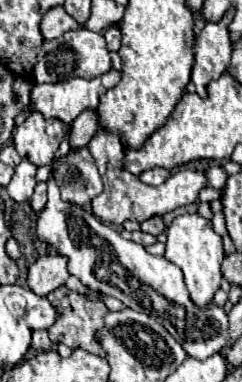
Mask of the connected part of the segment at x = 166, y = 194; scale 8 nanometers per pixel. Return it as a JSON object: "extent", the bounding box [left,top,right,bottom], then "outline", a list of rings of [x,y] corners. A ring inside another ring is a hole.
{"extent":[88,127,208,225],"outline":[[[102,127],[90,139],[88,149],[90,149],[90,155],[94,157],[94,161],[98,165],[98,171],[102,175],[102,179],[104,179],[104,191],[92,201],[92,213],[104,223],[122,225],[126,219],[142,223],[142,221],[146,221],[146,219],[150,219],[154,215],[164,215],[164,213],[168,213],[168,211],[172,211],[176,207],[194,203],[198,199],[198,193],[204,187],[208,187],[206,173],[196,171],[196,169],[180,169],[178,173],[174,173],[170,179],[166,179],[158,187],[142,183],[138,177],[134,177],[132,173],[128,173],[128,171],[124,171],[120,167],[122,153],[124,153],[120,137],[116,133],[112,133],[112,131],[102,129]]]}

